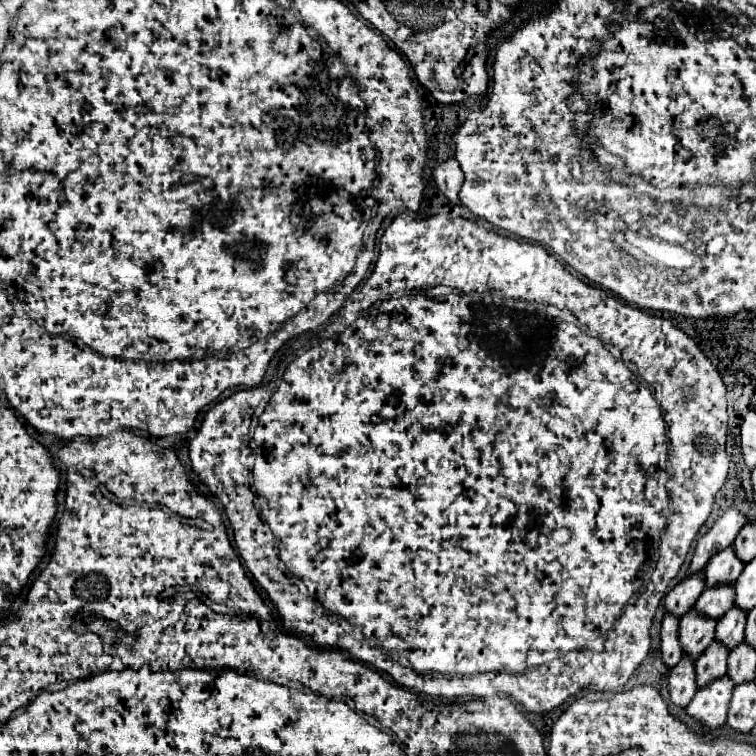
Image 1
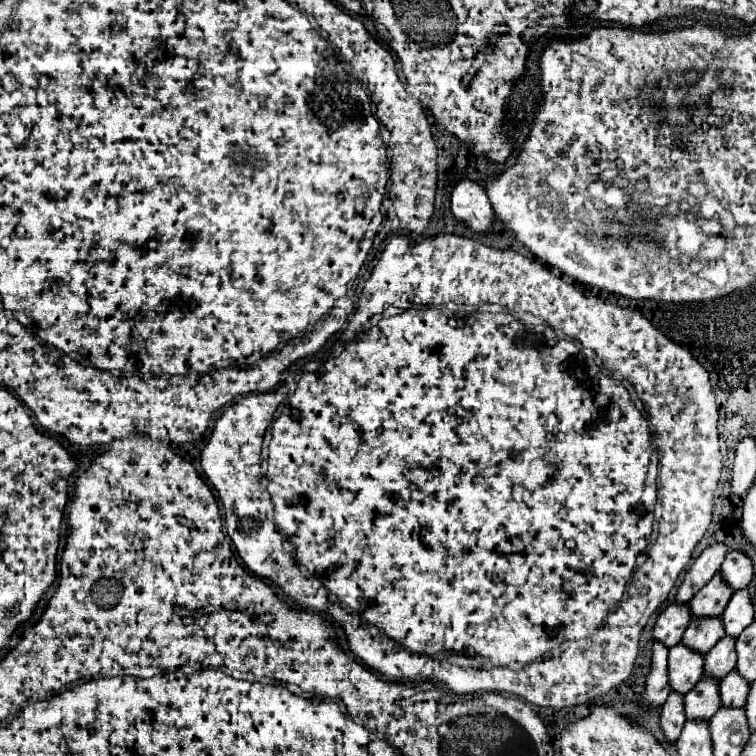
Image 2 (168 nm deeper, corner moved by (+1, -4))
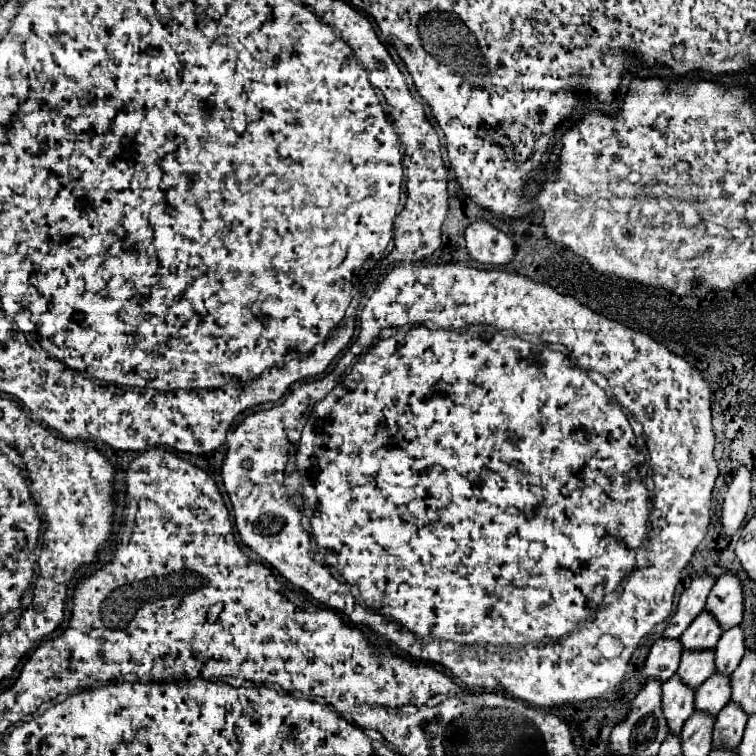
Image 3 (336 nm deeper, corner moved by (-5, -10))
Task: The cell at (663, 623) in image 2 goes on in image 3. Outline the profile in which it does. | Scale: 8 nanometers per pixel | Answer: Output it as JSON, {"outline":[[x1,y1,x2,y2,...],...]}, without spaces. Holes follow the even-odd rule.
{"outline":[[664,638,656,640,646,658,646,664,642,668,640,684,644,686,650,678,656,678,658,682,670,680,676,674,680,656,682,656,682,652,680,652,678,640,664,640]]}

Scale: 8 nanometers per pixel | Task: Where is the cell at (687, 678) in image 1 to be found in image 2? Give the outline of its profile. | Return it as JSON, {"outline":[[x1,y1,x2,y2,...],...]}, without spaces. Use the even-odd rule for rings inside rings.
{"outline":[[672,690,668,694,668,700,662,706,662,718,660,718,660,724,662,724,662,730,664,730,668,742,676,742,678,740,684,722,686,722,684,694]]}

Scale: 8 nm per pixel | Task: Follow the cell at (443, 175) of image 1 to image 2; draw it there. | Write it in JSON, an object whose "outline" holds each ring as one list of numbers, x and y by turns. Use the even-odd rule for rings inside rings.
{"outline":[[464,178,450,196,450,210,458,222,464,222,474,232,492,228,492,206,480,184]]}

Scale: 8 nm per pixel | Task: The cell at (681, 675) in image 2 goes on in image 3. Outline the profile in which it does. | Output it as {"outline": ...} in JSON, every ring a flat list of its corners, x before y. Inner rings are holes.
{"outline":[[676,676,662,684,662,712,670,734,680,734,684,722,692,716,692,696,694,692,688,692,688,688,684,688]]}

